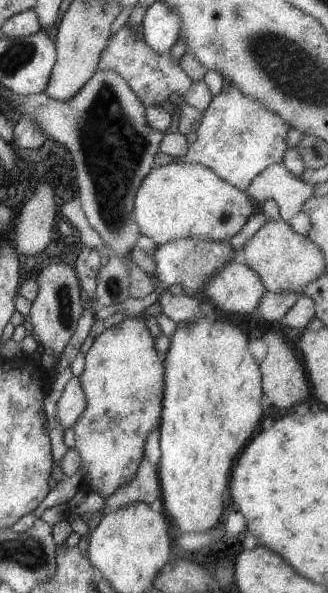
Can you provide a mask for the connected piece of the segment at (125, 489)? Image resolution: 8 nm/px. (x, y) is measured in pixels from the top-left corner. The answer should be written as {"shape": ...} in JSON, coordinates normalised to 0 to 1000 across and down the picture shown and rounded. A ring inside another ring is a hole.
{"shape":[[[436,767],[405,808],[369,816],[335,836],[317,840],[314,855],[302,865],[308,868],[329,867],[399,847],[430,847],[451,852],[485,838],[488,821],[476,786]]]}

